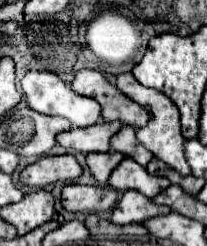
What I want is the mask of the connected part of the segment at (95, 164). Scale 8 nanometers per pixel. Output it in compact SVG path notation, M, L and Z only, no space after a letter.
M96 152L96 154L88 154L88 156L86 156L88 168L90 168L92 176L98 180L98 184L106 184L108 178L110 178L110 174L112 174L112 170L114 170L122 160L124 160L124 156L118 154L118 152L106 152L106 154Z

